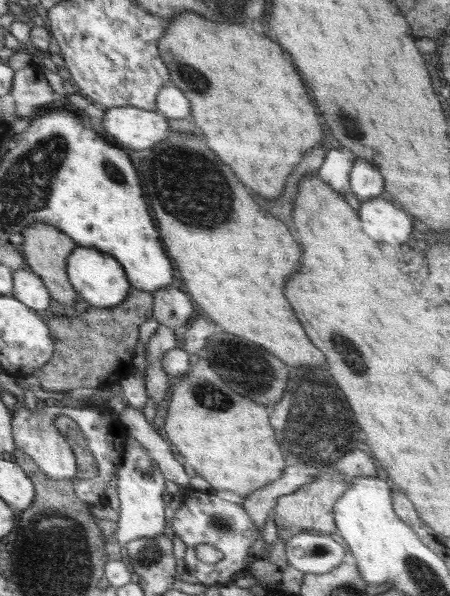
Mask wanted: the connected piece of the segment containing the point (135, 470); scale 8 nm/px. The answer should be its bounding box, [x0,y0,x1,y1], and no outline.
[114,435,167,547]

